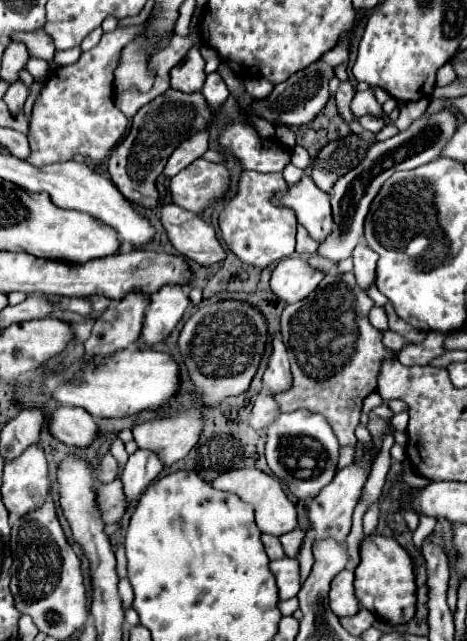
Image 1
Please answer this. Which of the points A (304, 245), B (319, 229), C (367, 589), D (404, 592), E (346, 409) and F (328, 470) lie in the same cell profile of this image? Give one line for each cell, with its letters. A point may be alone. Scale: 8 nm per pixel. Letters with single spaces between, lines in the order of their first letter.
A
B
C D
E
F

